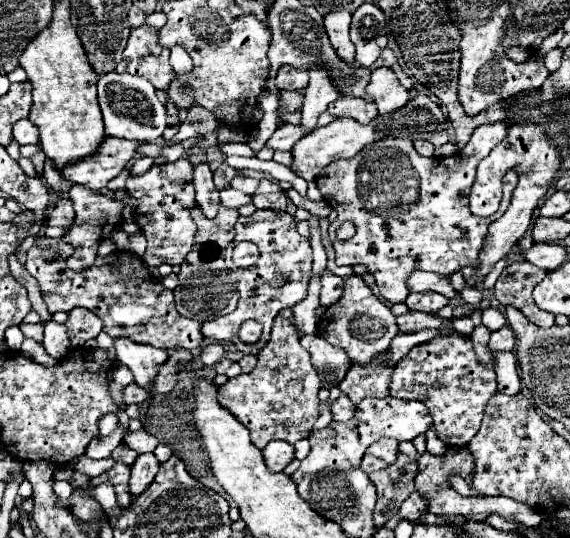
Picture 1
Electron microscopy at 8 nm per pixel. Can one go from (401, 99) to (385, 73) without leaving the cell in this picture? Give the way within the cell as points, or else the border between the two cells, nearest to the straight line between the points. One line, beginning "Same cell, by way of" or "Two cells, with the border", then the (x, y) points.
Same cell, by way of (391, 86)

